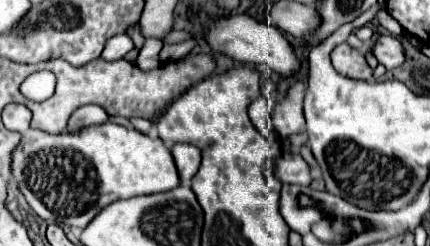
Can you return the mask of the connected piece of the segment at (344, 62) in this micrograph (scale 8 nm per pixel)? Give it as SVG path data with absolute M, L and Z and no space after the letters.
M342 43L332 51L332 65L340 75L344 75L348 79L370 81L374 75L374 69L368 65L364 53L352 49L348 43Z

